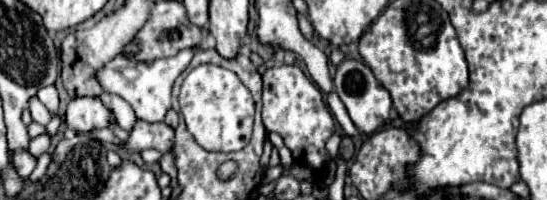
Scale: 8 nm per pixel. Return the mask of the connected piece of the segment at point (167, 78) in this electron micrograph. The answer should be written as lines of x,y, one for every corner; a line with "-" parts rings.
183,50
171,58
155,60
149,64
135,64
125,60
123,56
115,56
111,62
107,62
103,68
97,70
97,82
101,84
103,92
121,96
131,104
135,110
135,116
145,122
163,122
165,112
171,108
171,90
175,78
189,66
195,50

